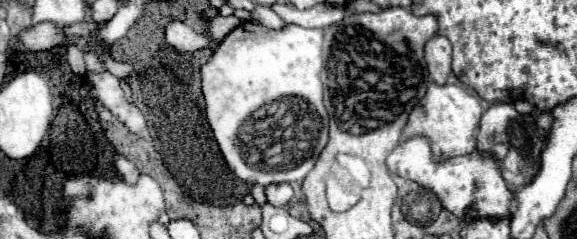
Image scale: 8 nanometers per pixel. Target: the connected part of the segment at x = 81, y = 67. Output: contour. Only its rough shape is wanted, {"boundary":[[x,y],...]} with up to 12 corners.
{"boundary":[[76,45],[66,49],[66,61],[74,73],[86,71],[84,53]]}

